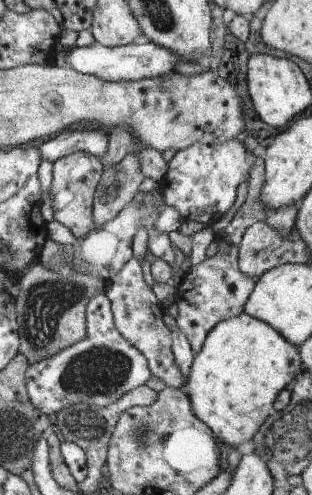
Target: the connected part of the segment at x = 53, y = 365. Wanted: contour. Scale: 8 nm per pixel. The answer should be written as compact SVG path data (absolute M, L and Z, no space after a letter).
M104 292L92 297L87 303L86 320L87 336L80 343L27 369L26 383L30 401L49 419L70 406L86 404L108 407L133 389L146 385L152 376L146 356L123 338L117 329L114 307Z

